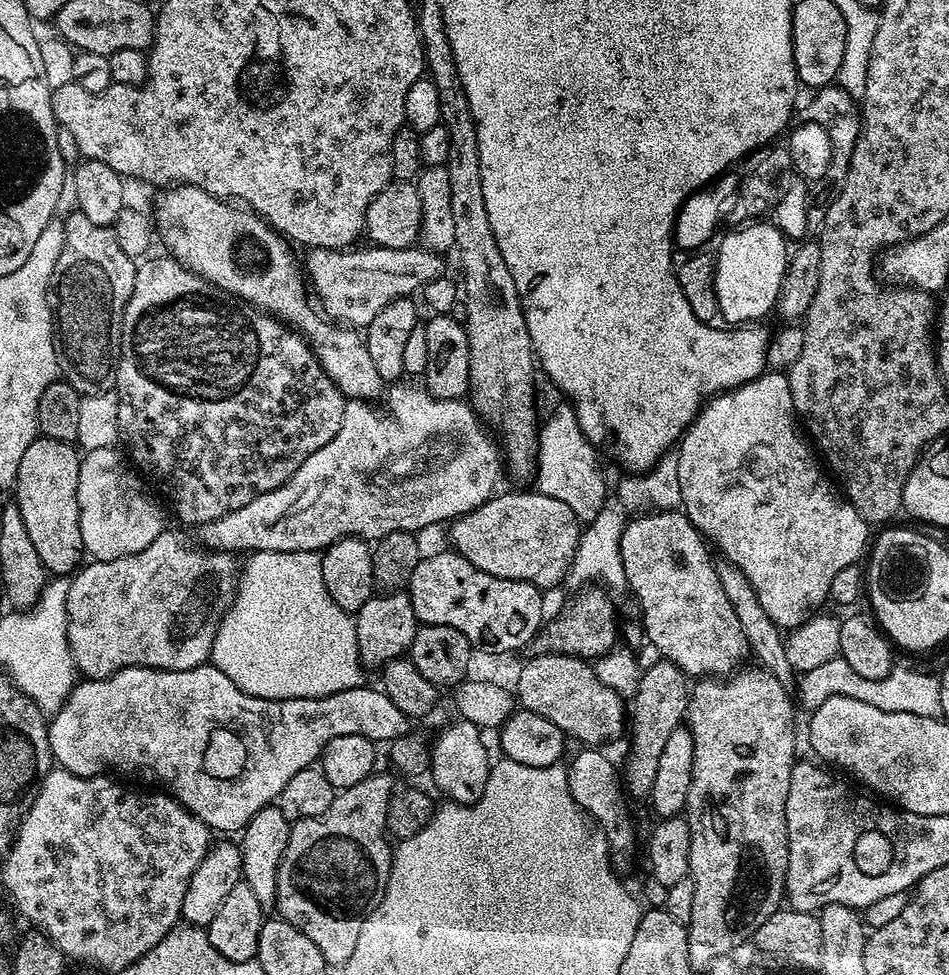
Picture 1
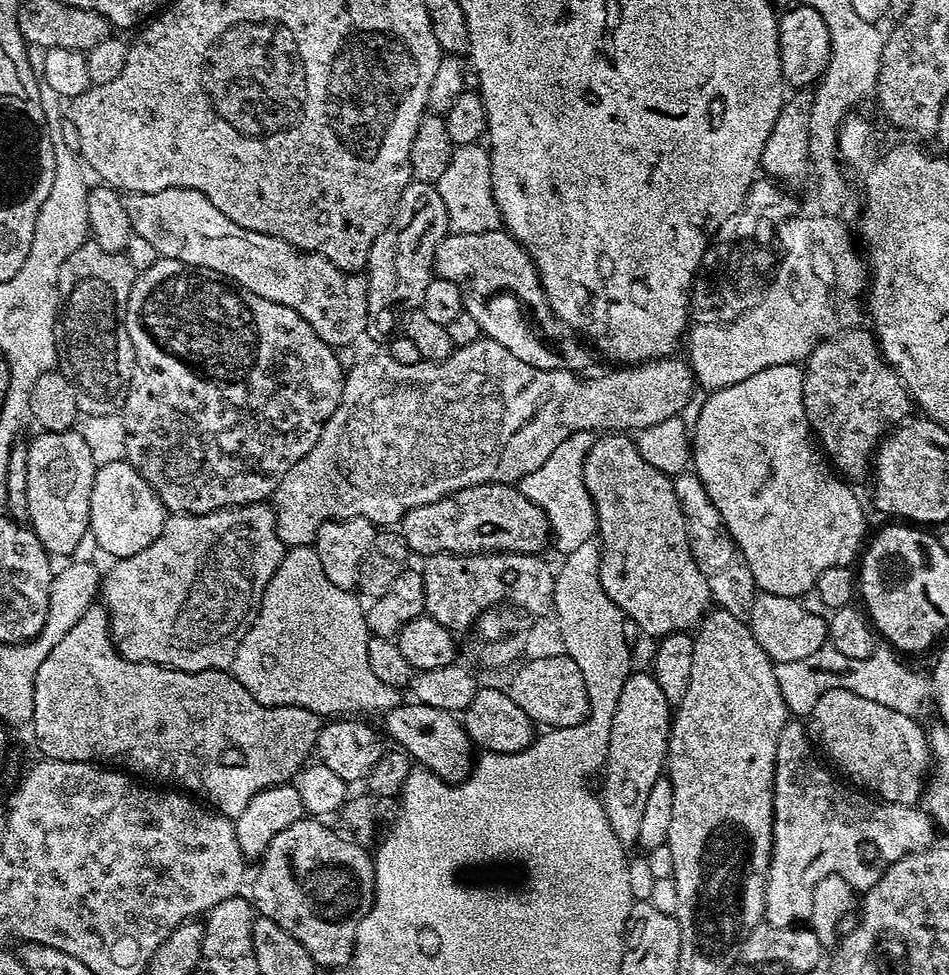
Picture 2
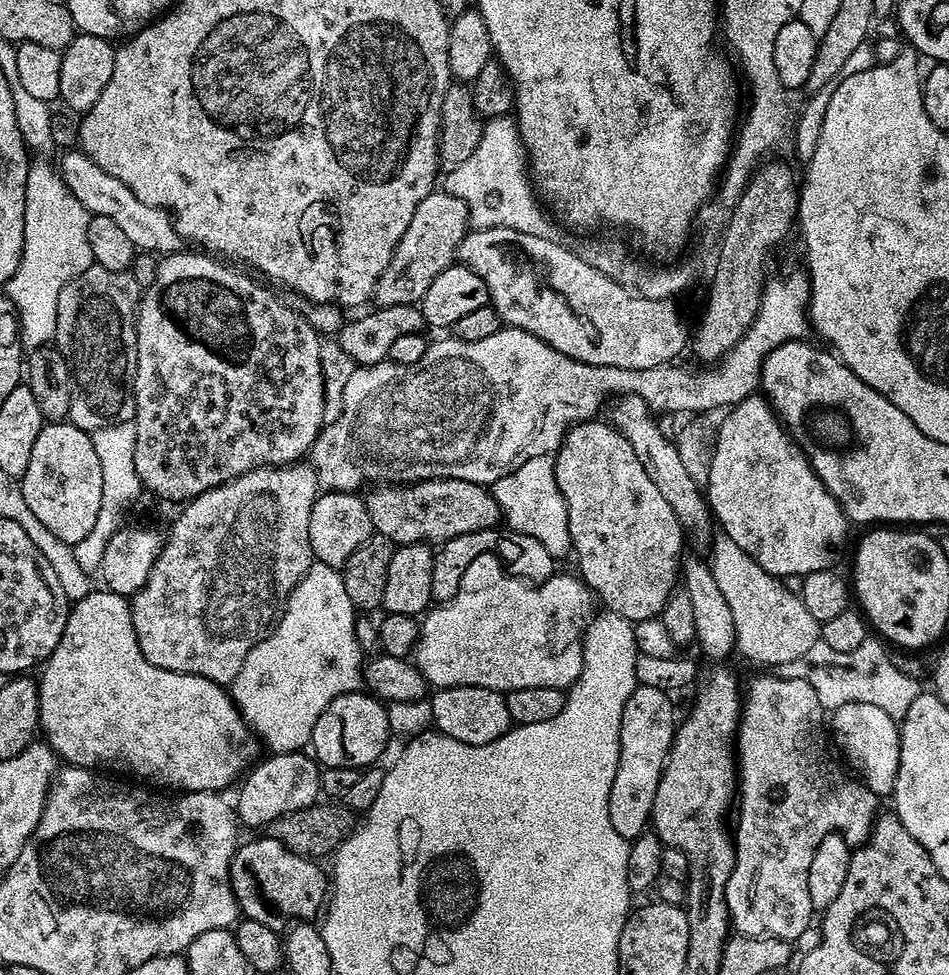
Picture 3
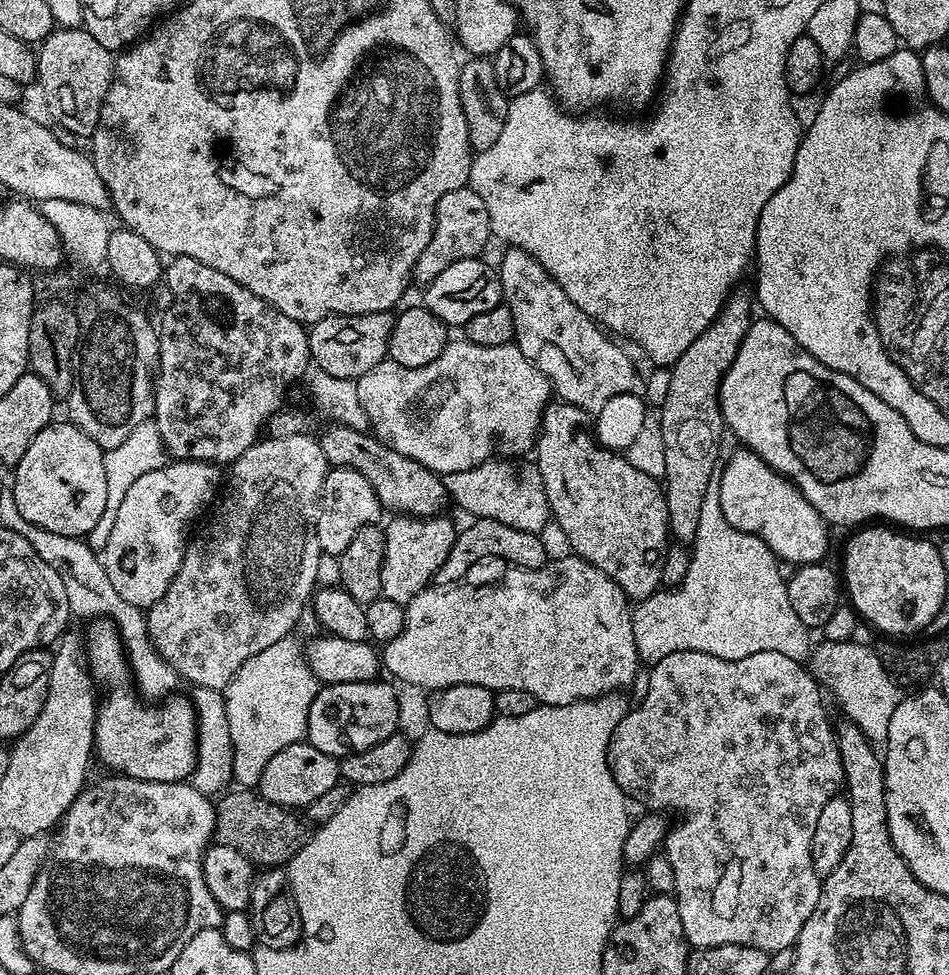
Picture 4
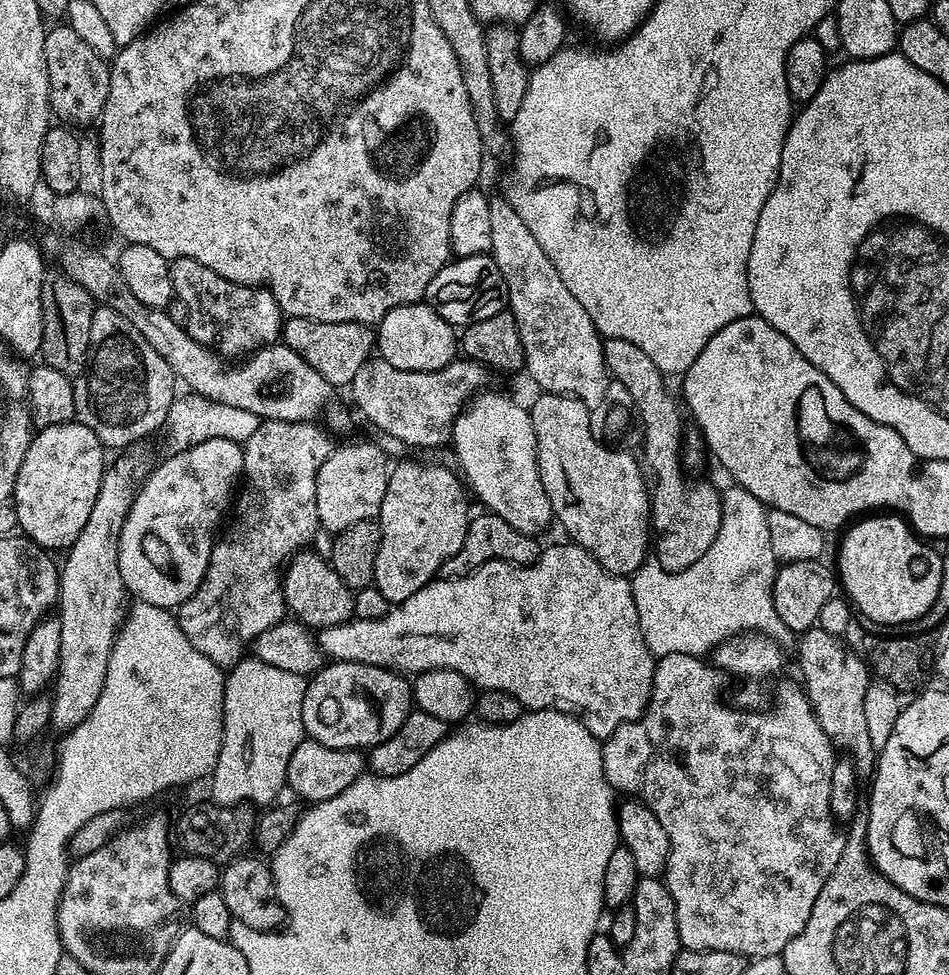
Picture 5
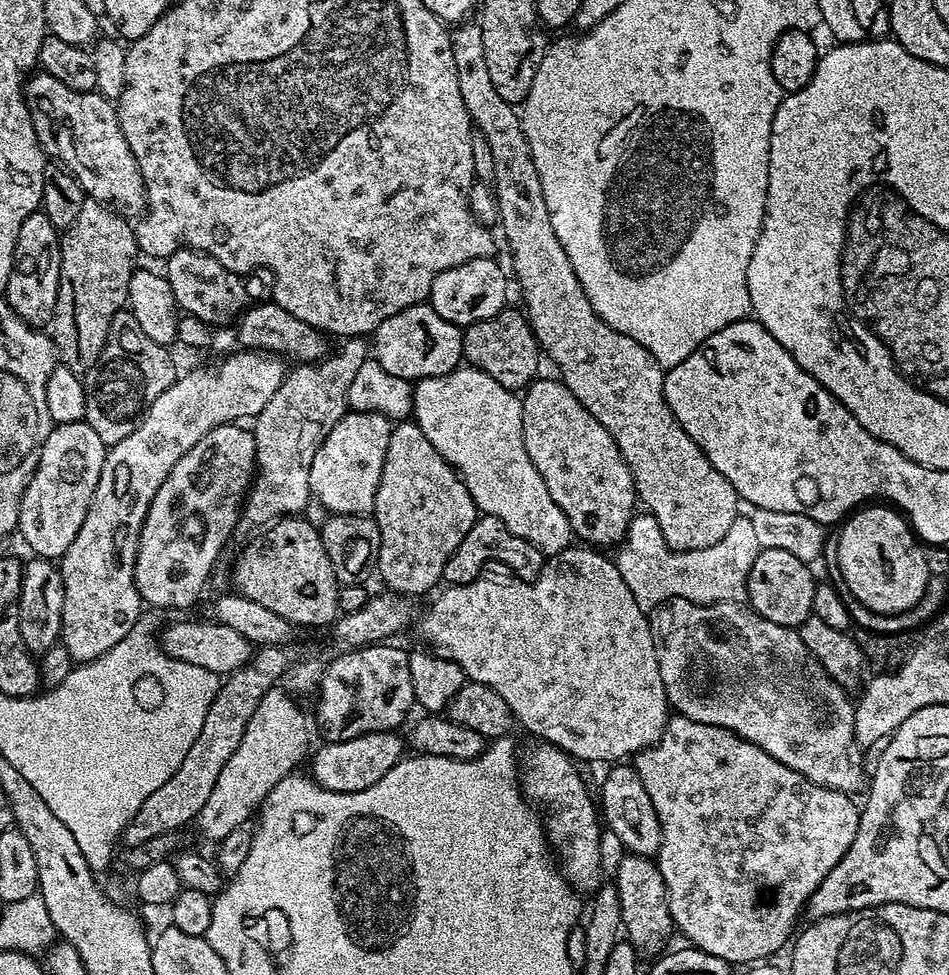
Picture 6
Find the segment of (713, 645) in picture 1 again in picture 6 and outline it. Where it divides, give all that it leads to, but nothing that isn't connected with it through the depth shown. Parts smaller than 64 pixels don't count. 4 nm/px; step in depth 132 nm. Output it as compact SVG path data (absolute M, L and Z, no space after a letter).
M556 378L533 380L522 401L526 454L530 454L530 462L542 474L550 498L566 514L573 533L579 539L581 536L585 545L600 550L608 550L611 544L619 545L637 511L638 497L630 470L606 426Z

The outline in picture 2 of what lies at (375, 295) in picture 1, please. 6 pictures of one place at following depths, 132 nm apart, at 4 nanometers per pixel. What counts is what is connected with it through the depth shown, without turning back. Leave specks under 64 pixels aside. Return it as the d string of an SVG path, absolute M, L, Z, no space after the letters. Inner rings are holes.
M167 188L157 192L133 192L125 195L123 201L124 208L128 212L128 217L132 223L133 233L146 238L154 246L160 258L177 260L190 266L214 270L214 274L222 274L240 288L245 288L254 294L258 294L258 298L266 298L270 302L278 302L278 306L290 306L290 310L294 310L302 318L306 318L306 322L310 322L314 334L318 334L318 338L322 338L322 342L331 344L337 350L343 350L347 344L354 343L360 335L362 337L365 335L368 327L368 281L360 272L343 272L341 268L334 266L334 262L330 262L326 257L320 255L319 252L302 252L300 249L295 248L293 244L287 244L284 240L278 239L277 236L246 230L242 226L238 226L238 222L230 222L230 218L226 218L226 214L222 214L222 210L218 210L218 206L214 206L214 202L210 202L210 198L206 198L206 194L202 194L193 188ZM497 230L482 234L452 232L444 236L442 242L438 242L438 250L434 250L432 271L439 279L454 282L458 286L458 290L462 290L464 311L477 320L481 333L487 339L498 342L498 346L506 346L506 350L510 350L510 354L514 354L514 358L526 362L526 366L534 366L538 370L554 370L555 368L564 368L565 365L569 369L580 370L580 367L583 366L584 356L582 353L568 352L564 356L564 362L563 358L542 337L536 336L535 330L532 329L532 324L528 321L527 314L524 313L523 302L512 292L539 293L541 291L540 278L536 275L536 267L528 251L508 231Z

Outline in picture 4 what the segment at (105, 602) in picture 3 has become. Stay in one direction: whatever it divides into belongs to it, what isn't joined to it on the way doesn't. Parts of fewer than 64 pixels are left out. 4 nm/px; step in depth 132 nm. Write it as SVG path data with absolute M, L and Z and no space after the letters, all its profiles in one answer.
M96 618L86 632L86 663L89 673L97 685L100 684L108 693L102 696L96 709L96 729L93 730L94 752L104 764L109 764L111 771L130 778L138 778L146 782L184 782L188 775L196 772L198 755L198 729L196 727L196 709L193 701L181 694L172 694L159 702L136 700L133 691L134 677L129 665L124 645L120 639L120 631L111 618Z

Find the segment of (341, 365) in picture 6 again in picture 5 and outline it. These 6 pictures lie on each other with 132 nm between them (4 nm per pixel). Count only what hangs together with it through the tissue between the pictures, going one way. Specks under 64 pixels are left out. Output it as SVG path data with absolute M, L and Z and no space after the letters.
M265 420L257 423L252 430L248 441L246 436L242 444L244 449L242 480L245 488L244 493L242 488L234 504L236 517L233 518L228 533L213 543L204 581L198 586L198 590L194 590L190 599L178 609L182 634L190 638L194 650L206 654L206 658L210 658L210 662L217 664L221 670L228 670L233 664L239 664L245 659L247 652L244 651L247 648L249 651L258 634L270 630L270 626L285 619L282 573L288 561L297 552L311 545L312 535L320 527L316 505L316 479L322 462L326 462L334 447L333 437L319 423L307 420L302 422Z

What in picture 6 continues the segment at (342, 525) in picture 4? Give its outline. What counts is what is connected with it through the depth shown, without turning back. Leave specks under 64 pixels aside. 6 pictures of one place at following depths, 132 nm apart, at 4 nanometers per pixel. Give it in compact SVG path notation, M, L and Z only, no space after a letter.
M345 412L326 434L314 462L310 462L310 490L329 514L369 515L375 509L378 482L386 462L386 446L394 424L377 412Z

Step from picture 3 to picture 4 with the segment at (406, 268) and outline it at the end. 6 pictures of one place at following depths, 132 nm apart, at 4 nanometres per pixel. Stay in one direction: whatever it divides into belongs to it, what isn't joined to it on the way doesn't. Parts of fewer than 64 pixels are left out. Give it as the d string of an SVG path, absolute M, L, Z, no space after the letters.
M465 186L458 190L450 190L450 194L442 194L442 202L436 207L436 221L430 242L426 250L422 250L422 258L412 271L415 283L427 286L446 266L459 260L475 260L481 255L480 251L487 246L488 240L493 239L490 226L490 214L486 214L486 202L472 187Z

